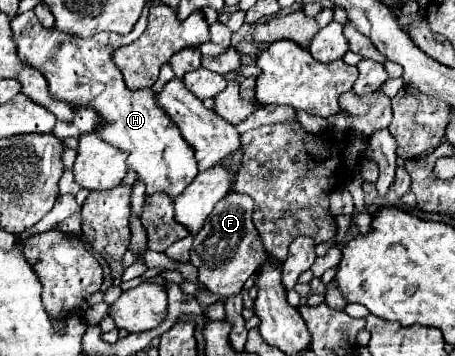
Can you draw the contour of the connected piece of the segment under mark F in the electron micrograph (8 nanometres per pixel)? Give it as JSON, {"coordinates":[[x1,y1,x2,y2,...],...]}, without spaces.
{"coordinates":[[230,192,214,206,200,232,194,236,190,262,198,268,198,280,216,296,228,298,232,294,238,294,244,282,266,260,262,238,258,236,258,230,252,222,252,212,254,212,254,202,250,196,244,196,240,192]]}

